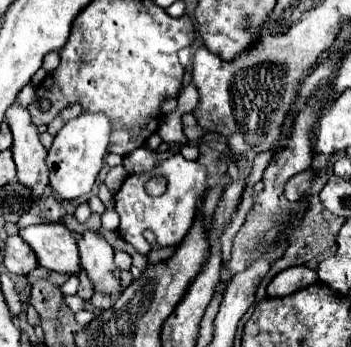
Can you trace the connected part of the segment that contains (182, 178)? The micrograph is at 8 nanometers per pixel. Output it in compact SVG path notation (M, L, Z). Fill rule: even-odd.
M180 153L162 161L150 173L126 177L122 189L114 197L116 213L120 215L120 227L118 227L120 237L142 255L148 255L152 251L152 245L142 237L144 229L150 229L156 235L158 247L180 245L196 219L196 211L198 211L196 205L206 197L208 187L210 187L208 185L208 169L202 167L198 161L186 161ZM152 177L164 177L168 183L166 191L158 199L152 199L144 189L146 181Z

